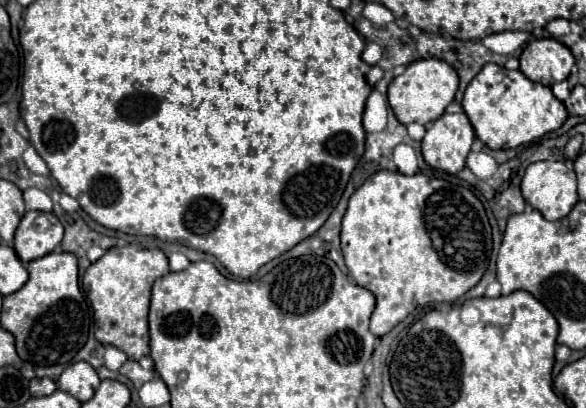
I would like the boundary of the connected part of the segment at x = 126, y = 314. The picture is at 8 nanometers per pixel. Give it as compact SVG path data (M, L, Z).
M132 245L108 249L96 263L92 263L82 279L82 287L94 309L96 339L104 345L114 345L140 361L150 355L148 345L148 307L150 289L158 277L168 275L168 259L160 249L134 249Z

